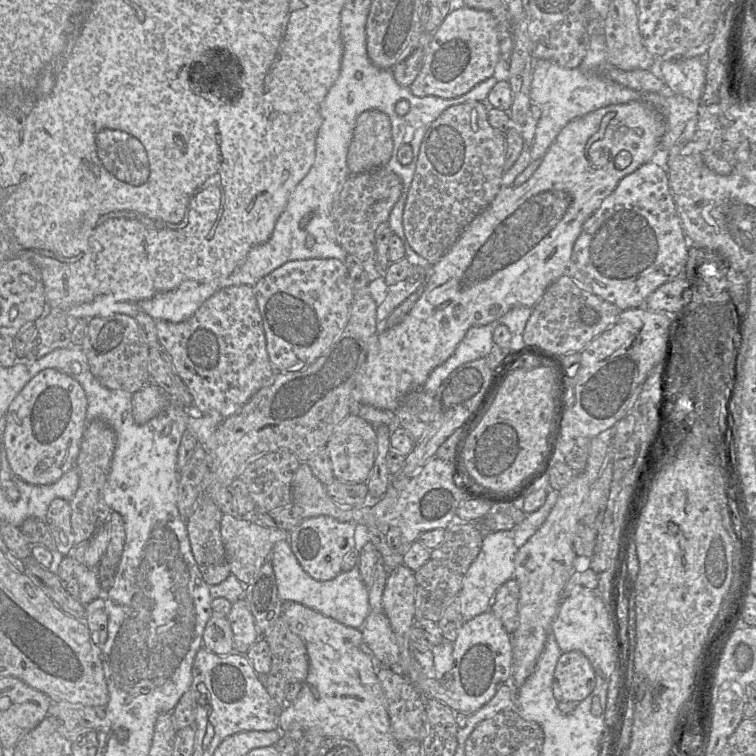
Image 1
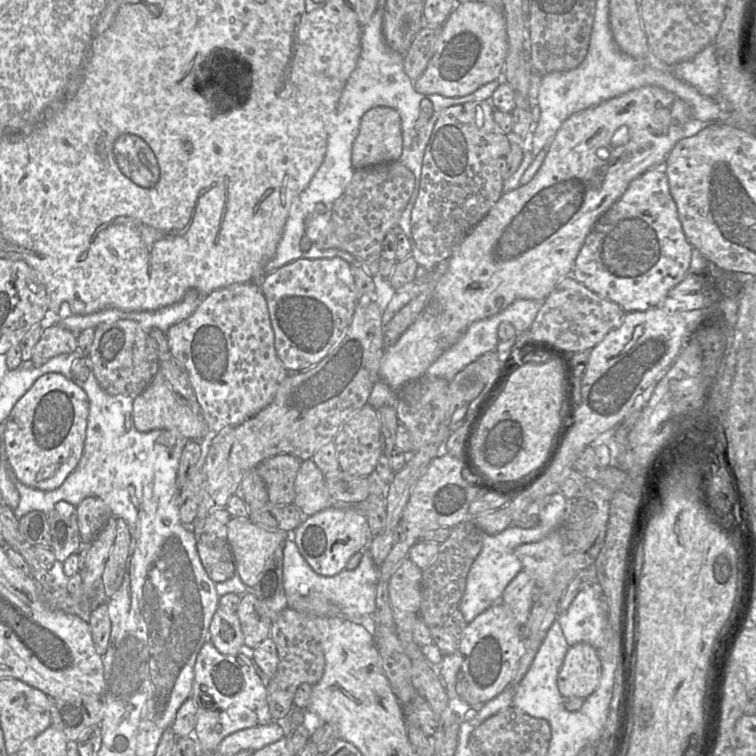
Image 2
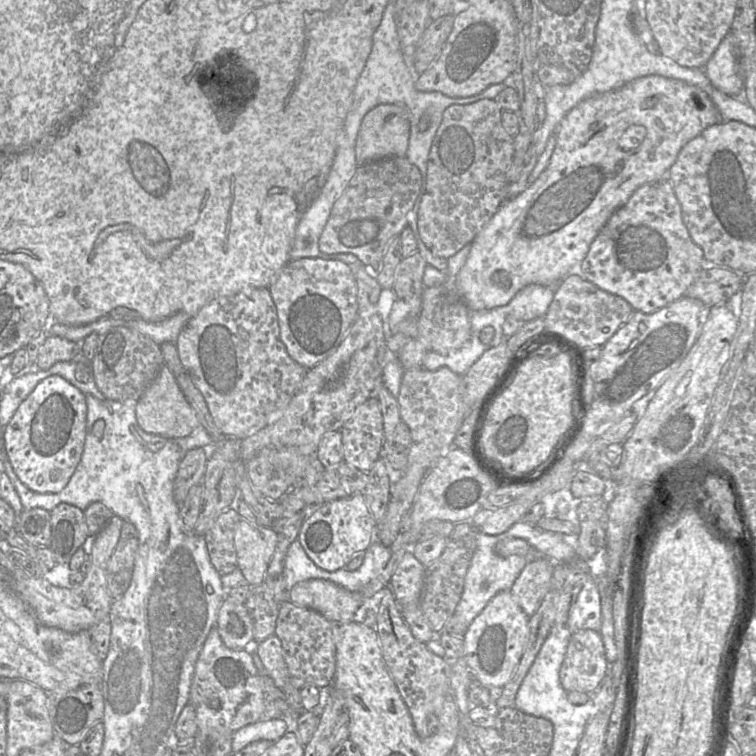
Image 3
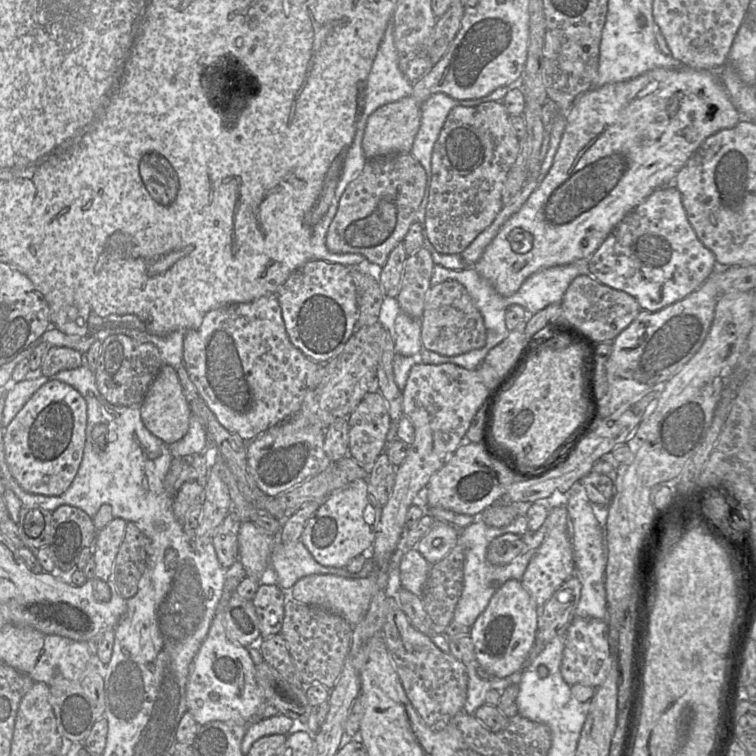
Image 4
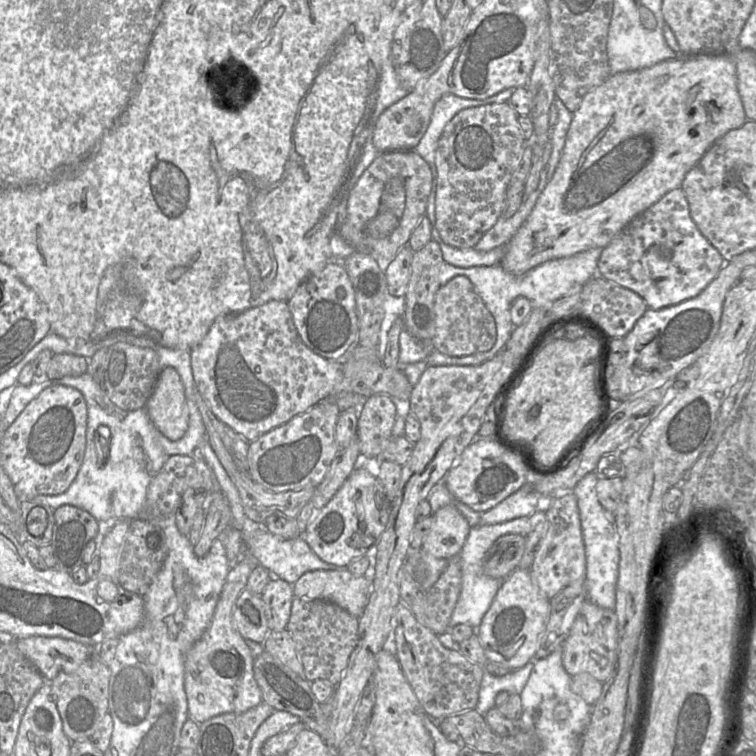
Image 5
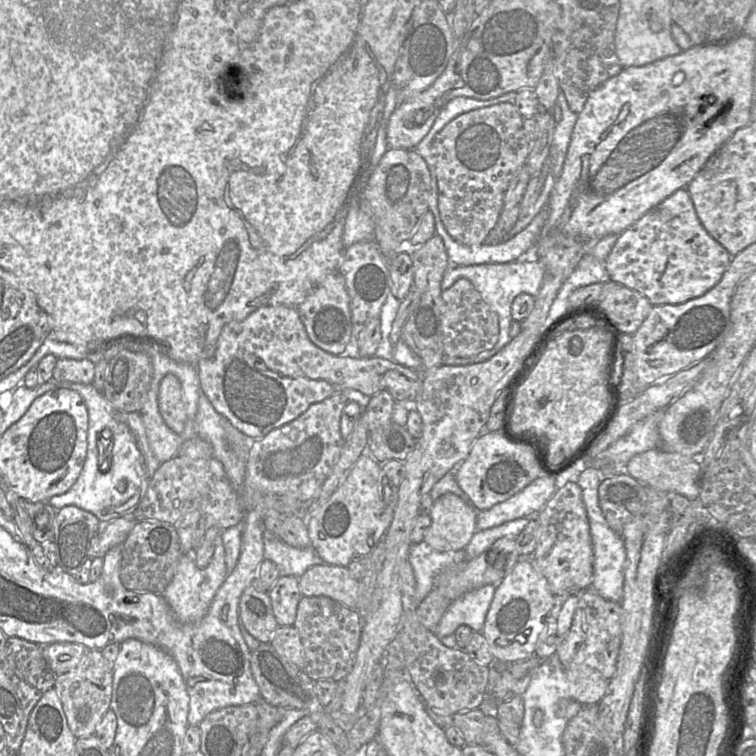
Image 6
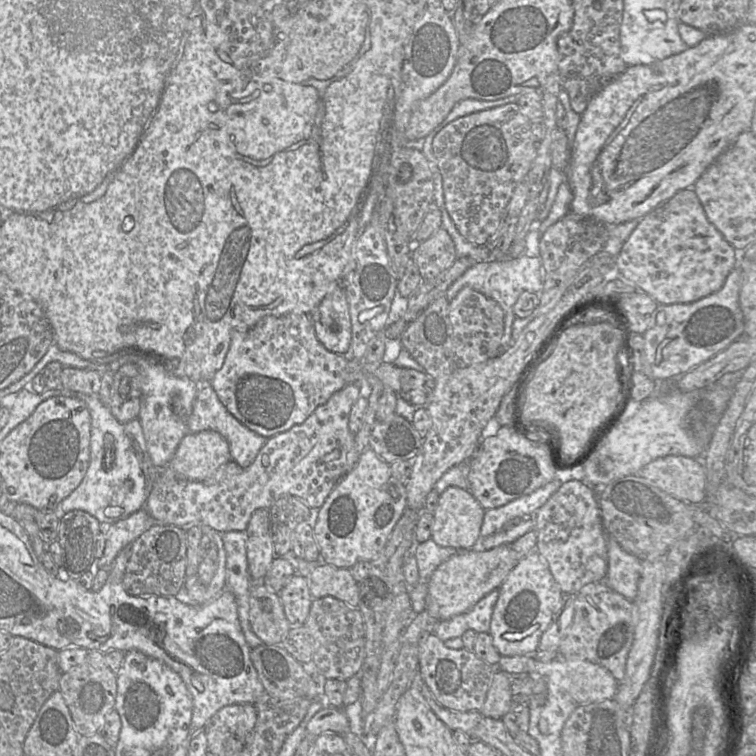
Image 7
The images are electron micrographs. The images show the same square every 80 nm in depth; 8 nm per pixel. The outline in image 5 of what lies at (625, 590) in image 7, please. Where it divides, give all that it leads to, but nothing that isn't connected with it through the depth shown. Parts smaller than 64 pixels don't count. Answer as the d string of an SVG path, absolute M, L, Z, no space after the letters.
M596 471L588 473L584 476L573 489L573 493L577 498L577 505L579 508L581 530L585 548L586 556L586 575L584 585L586 588L587 599L601 608L613 609L616 603L616 584L618 580L618 566L619 566L619 536L613 523L613 514L608 512L600 504L596 484L598 481L598 474Z

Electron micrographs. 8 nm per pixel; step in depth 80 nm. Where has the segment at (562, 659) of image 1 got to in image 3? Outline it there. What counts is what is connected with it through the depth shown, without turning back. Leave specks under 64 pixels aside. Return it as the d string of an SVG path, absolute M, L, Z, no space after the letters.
M584 629L572 633L567 651L560 667L559 680L567 691L594 693L606 675L607 660L600 632Z

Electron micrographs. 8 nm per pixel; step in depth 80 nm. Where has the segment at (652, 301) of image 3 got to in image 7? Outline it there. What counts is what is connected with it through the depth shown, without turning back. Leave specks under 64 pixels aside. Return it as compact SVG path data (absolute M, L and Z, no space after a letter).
M684 189L639 220L637 227L624 242L620 252L615 257L615 264L619 272L629 283L636 285L658 304L683 304L698 301L718 291L723 286L728 274L738 265L739 254L710 223L695 192L692 189Z

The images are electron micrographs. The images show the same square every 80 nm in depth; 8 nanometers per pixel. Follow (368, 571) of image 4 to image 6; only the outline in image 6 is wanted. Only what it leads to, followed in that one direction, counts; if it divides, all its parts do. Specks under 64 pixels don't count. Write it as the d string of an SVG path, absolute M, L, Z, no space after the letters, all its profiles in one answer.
M264 529L264 559L274 562L282 576L295 576L300 578L309 568L315 565L330 565L326 563L312 546L296 548L290 546Z

